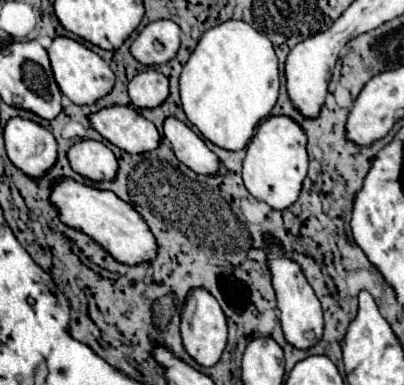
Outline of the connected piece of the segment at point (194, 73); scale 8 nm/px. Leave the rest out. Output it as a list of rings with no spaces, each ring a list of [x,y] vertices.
[[[243,20],[209,28],[181,72],[181,102],[193,126],[215,146],[241,150],[279,96],[279,60],[271,40]]]

